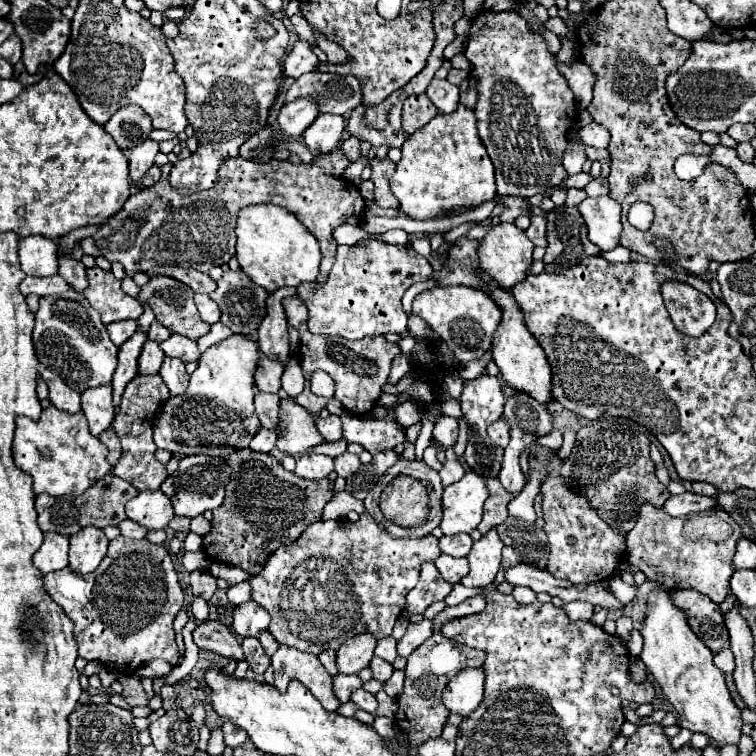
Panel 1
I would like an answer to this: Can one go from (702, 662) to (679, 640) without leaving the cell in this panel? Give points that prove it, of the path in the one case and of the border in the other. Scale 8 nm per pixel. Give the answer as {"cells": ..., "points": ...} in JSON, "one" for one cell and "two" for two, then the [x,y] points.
{"cells":"one","points":[[689,653]]}

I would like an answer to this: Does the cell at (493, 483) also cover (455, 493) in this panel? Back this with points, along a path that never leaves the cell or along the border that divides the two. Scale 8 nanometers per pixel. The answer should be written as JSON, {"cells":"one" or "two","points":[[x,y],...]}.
{"cells":"two","points":[[477,528],[478,524],[480,524],[480,522],[482,521],[483,507],[489,496],[489,492],[486,488],[486,485],[484,484],[483,477]]}

